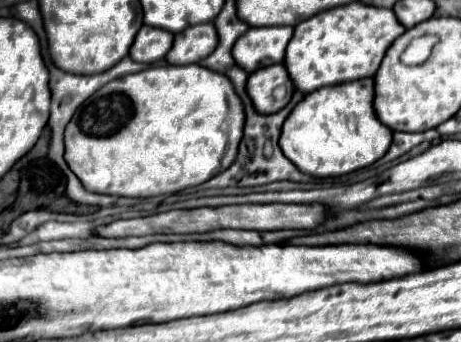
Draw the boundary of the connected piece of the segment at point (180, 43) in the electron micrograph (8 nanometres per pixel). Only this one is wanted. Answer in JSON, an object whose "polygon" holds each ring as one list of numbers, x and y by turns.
{"polygon":[[197,24,175,34,173,48,167,54,169,64,195,64,217,48,219,36,213,24]]}

